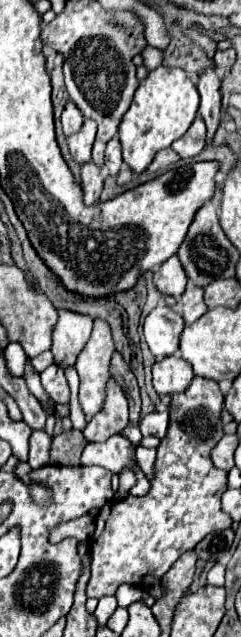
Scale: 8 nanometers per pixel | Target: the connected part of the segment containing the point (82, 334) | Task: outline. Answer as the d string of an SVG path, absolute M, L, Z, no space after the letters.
M59 308L59 320L53 328L53 346L51 352L55 356L55 362L61 366L75 364L77 354L83 350L85 342L89 340L93 318L87 314L71 312Z

